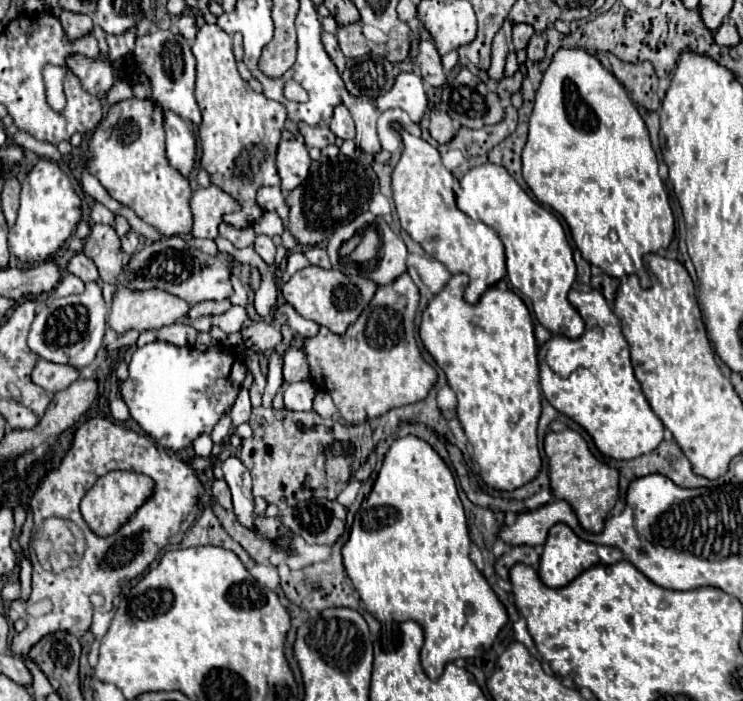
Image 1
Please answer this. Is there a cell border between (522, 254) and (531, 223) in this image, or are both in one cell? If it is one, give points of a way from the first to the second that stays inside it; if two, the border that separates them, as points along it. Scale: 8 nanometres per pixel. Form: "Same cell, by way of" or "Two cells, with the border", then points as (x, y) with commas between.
Same cell, by way of (530, 239)

